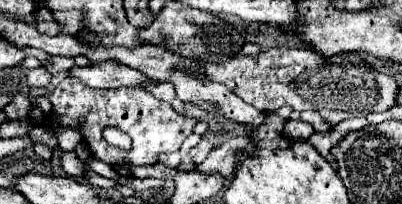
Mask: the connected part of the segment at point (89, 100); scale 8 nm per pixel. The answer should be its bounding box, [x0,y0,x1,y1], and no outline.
[48,78,196,166]

